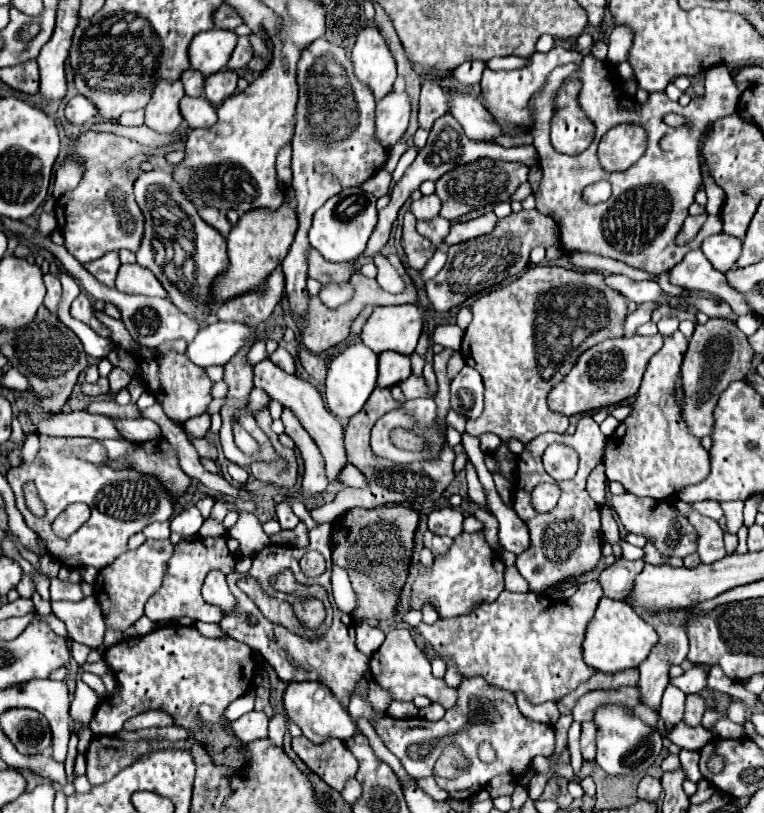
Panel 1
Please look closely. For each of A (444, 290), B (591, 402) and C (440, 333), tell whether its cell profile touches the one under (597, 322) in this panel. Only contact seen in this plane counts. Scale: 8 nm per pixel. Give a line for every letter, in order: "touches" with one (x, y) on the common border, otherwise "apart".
A: touches (497, 286)
B: touches (569, 371)
C: touches (461, 341)

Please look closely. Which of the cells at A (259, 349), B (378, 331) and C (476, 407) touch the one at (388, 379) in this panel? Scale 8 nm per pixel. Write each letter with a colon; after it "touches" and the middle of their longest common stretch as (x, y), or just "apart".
A: apart
B: touches (395, 351)
C: apart

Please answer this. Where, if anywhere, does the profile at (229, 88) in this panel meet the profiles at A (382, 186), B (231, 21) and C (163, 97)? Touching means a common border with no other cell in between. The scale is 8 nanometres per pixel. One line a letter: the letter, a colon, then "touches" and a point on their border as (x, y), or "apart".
A: apart
B: apart
C: apart

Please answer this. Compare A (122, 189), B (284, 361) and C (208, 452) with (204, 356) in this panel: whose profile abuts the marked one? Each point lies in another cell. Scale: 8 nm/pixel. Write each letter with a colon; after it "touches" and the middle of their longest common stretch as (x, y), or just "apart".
A: apart
B: apart
C: apart

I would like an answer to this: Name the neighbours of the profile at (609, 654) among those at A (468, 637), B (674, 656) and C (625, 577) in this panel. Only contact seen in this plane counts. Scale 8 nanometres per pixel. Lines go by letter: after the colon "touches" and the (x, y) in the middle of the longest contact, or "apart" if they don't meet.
A: touches (585, 638)
B: touches (653, 646)
C: touches (617, 600)

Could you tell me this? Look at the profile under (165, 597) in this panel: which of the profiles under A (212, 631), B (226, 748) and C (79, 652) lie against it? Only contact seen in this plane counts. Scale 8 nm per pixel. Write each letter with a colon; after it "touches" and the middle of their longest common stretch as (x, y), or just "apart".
A: touches (205, 621)
B: touches (167, 622)
C: apart

